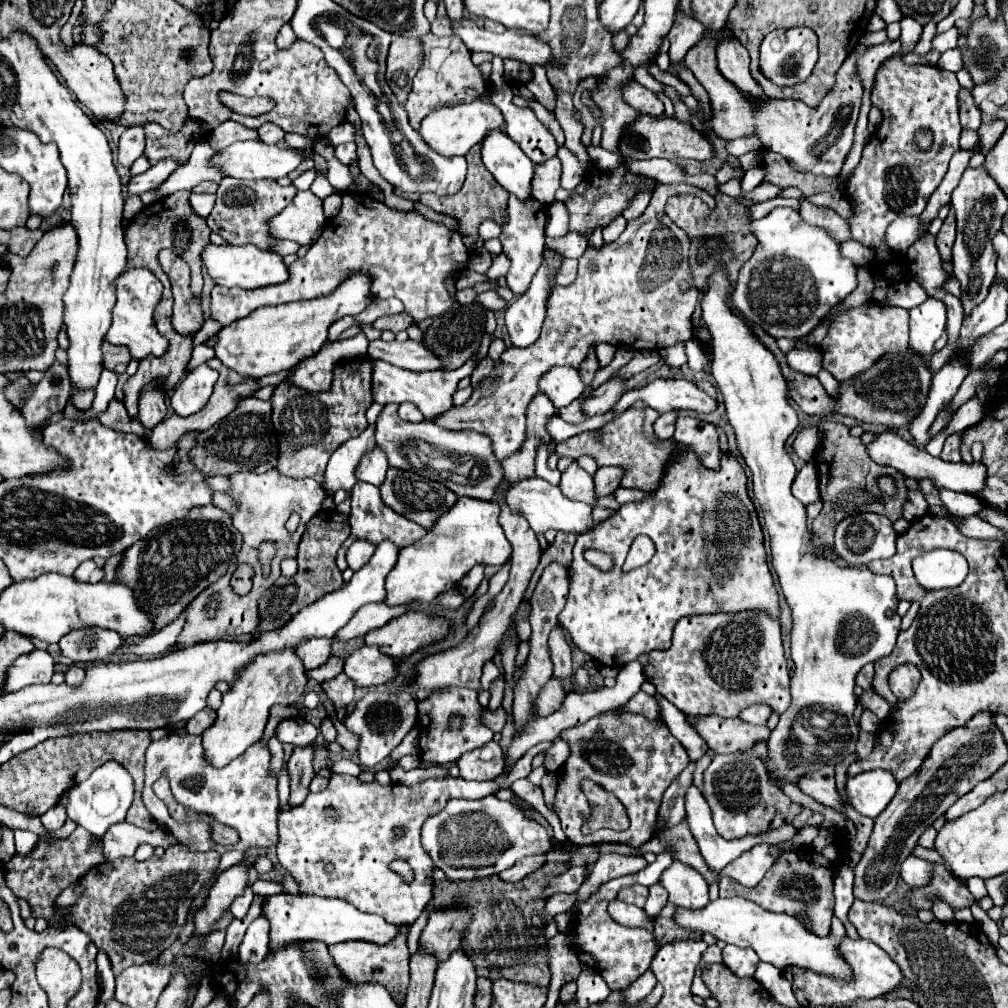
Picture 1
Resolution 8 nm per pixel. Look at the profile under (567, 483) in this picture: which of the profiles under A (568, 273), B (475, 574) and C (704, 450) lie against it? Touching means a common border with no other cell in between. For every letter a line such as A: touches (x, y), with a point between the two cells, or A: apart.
A: apart
B: apart
C: apart

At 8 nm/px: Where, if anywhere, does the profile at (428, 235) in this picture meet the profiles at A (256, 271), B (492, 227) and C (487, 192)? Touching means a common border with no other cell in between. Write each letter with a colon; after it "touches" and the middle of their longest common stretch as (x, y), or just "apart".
A: touches (256, 287)
B: apart
C: touches (463, 240)

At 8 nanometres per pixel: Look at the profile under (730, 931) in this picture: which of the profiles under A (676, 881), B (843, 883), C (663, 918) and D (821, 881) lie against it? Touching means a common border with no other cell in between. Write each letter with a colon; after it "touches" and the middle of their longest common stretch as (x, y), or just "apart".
A: touches (694, 908)
B: touches (842, 922)
C: touches (680, 927)
D: touches (758, 904)

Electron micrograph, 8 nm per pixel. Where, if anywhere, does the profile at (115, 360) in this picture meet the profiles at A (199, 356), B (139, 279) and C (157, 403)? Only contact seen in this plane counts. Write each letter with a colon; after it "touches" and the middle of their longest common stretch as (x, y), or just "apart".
A: apart
B: touches (120, 345)
C: apart

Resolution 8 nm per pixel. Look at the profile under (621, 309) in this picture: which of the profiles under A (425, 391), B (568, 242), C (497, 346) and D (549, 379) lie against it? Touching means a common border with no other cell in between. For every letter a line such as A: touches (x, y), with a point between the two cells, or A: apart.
A: touches (441, 414)
B: touches (584, 251)
C: touches (501, 356)
D: touches (552, 367)

